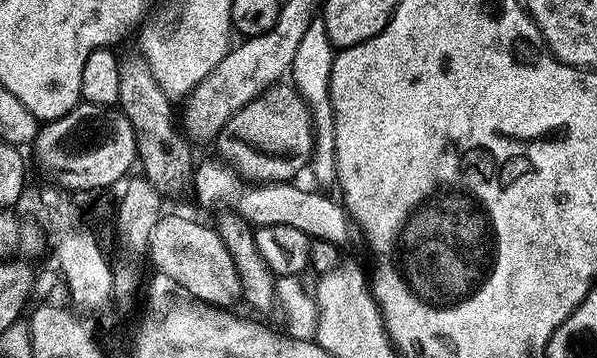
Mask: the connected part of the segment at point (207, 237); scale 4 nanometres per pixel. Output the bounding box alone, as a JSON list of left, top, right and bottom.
[148,215,241,310]

